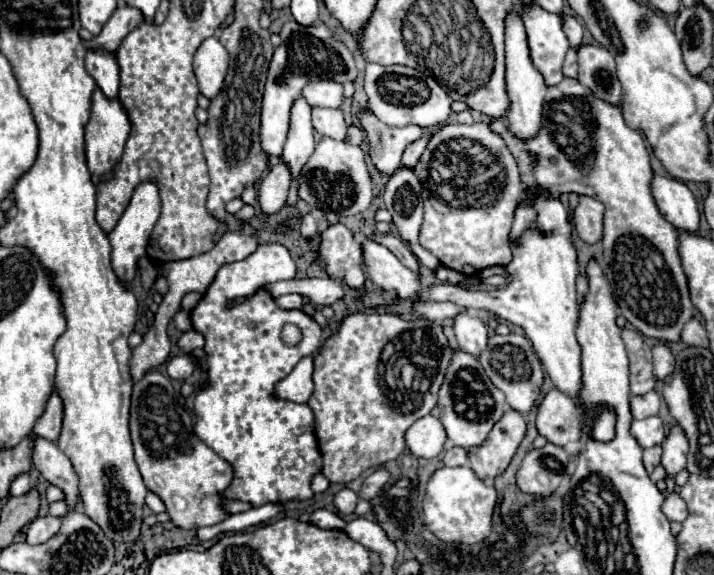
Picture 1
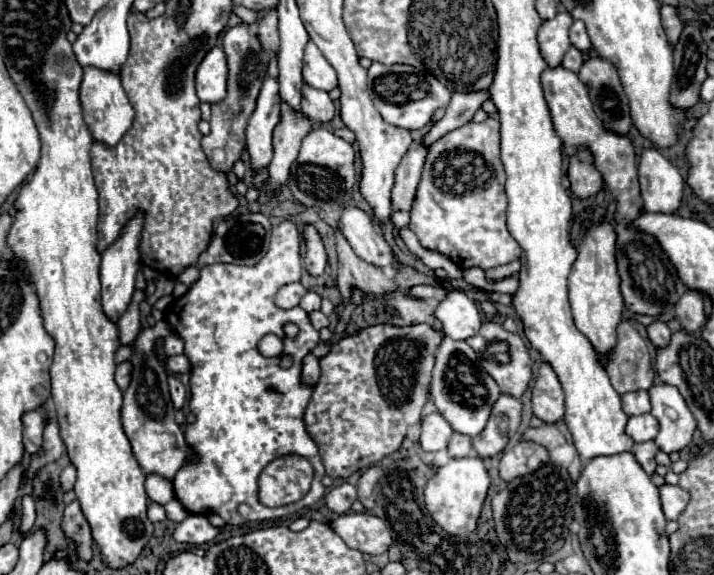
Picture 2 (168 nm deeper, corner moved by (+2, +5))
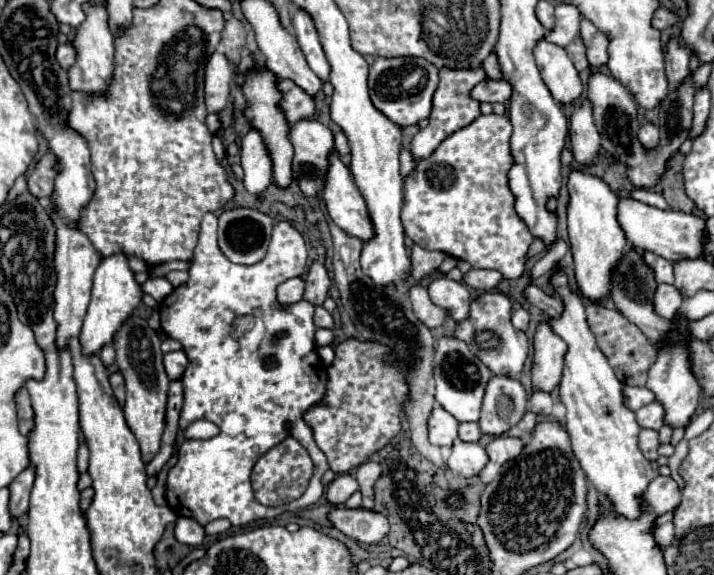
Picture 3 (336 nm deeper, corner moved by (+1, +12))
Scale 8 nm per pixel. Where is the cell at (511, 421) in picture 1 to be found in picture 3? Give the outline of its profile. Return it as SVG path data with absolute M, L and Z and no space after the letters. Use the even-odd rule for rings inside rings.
M493 376L485 390L479 428L483 434L501 436L509 432L525 414L527 396L517 378Z

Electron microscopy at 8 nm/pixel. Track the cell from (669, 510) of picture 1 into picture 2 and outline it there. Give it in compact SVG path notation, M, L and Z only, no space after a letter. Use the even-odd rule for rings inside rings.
M664 483L660 487L660 501L662 501L662 509L664 509L666 519L674 521L684 511L686 503L690 501L690 495L684 489L680 489L678 485Z

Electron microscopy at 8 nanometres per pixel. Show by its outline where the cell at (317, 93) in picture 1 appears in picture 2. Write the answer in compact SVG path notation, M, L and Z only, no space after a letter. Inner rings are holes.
M308 41L304 47L304 65L302 65L302 77L306 83L310 83L312 87L318 87L322 91L330 91L338 85L338 77L336 71L332 69L332 65L322 57L322 53L318 51L318 47Z

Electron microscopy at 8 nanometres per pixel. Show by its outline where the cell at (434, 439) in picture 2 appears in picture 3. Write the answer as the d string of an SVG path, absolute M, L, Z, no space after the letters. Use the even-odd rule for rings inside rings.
M441 406L431 412L429 418L429 442L435 446L451 446L457 440L459 422Z

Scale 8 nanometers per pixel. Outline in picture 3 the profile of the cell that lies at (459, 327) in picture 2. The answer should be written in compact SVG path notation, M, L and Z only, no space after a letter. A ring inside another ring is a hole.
M439 276L429 284L427 290L433 304L443 308L455 322L467 320L471 308L471 294L463 282L455 282L445 276Z

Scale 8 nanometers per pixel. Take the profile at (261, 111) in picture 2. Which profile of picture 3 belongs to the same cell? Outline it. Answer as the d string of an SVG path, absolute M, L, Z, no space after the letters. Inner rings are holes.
M251 128L241 138L241 166L245 170L243 184L247 192L257 194L273 184L273 160L257 128Z

